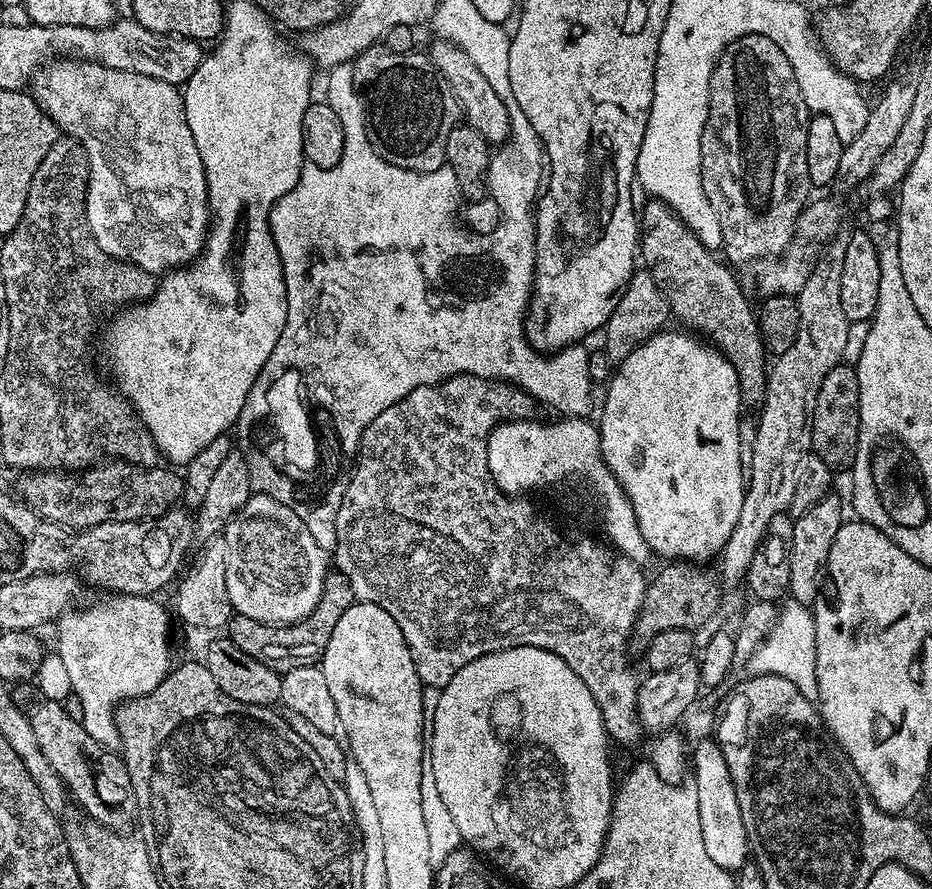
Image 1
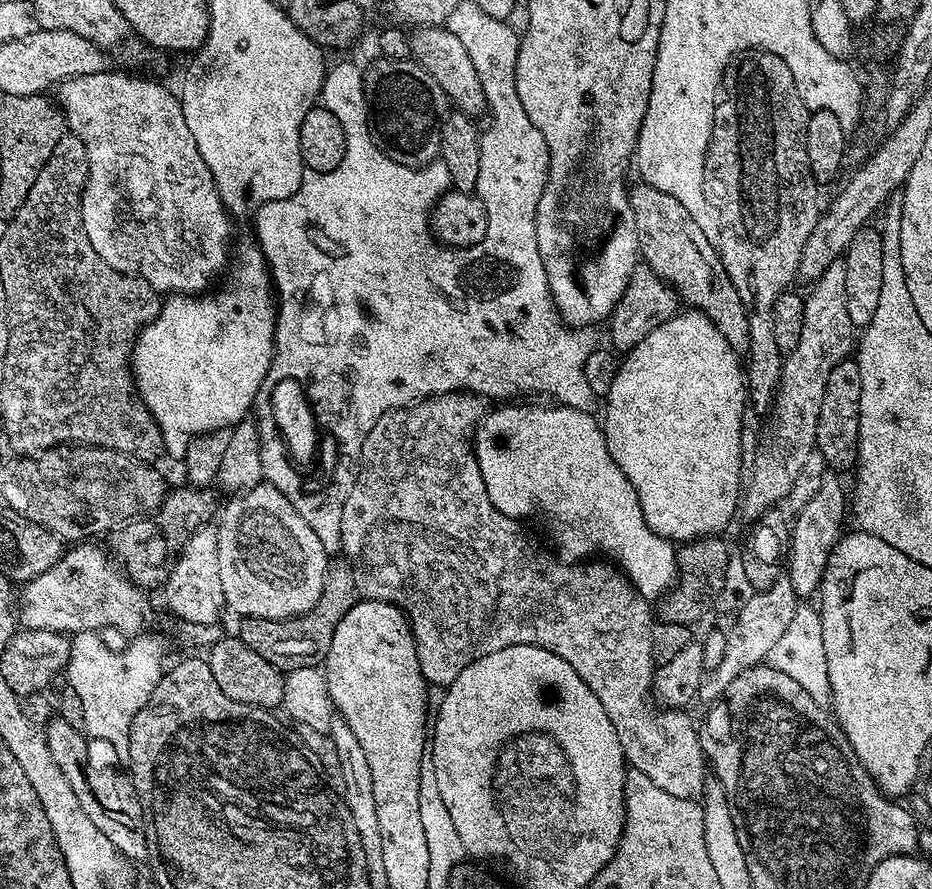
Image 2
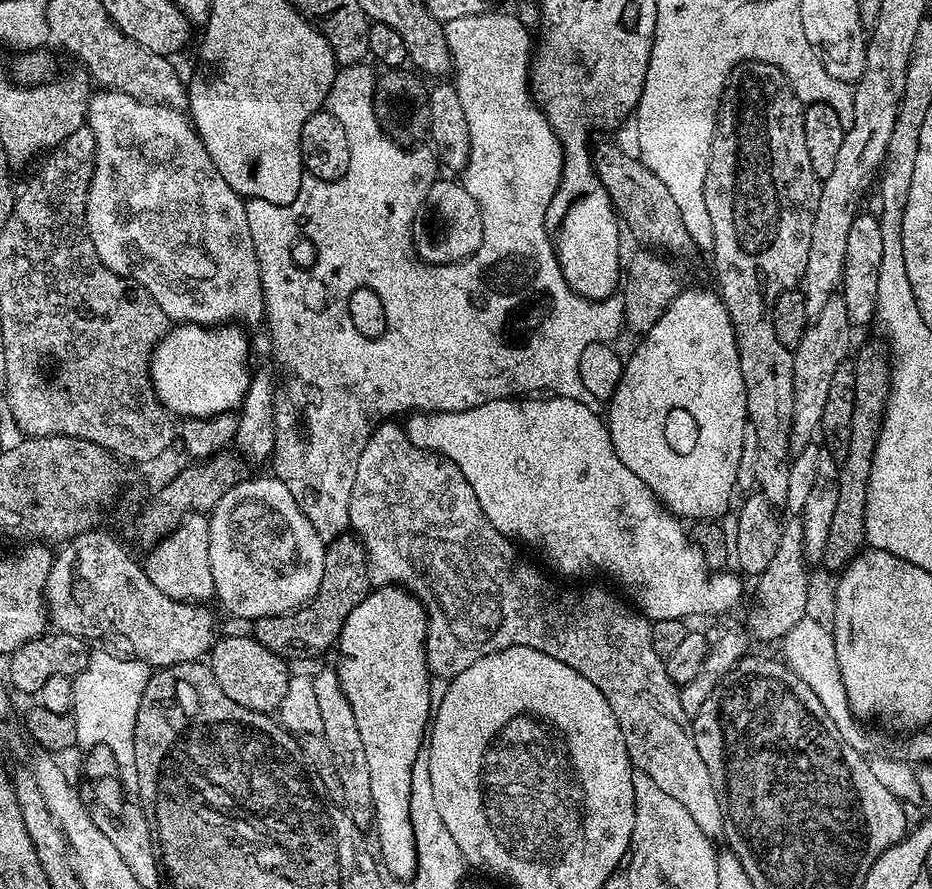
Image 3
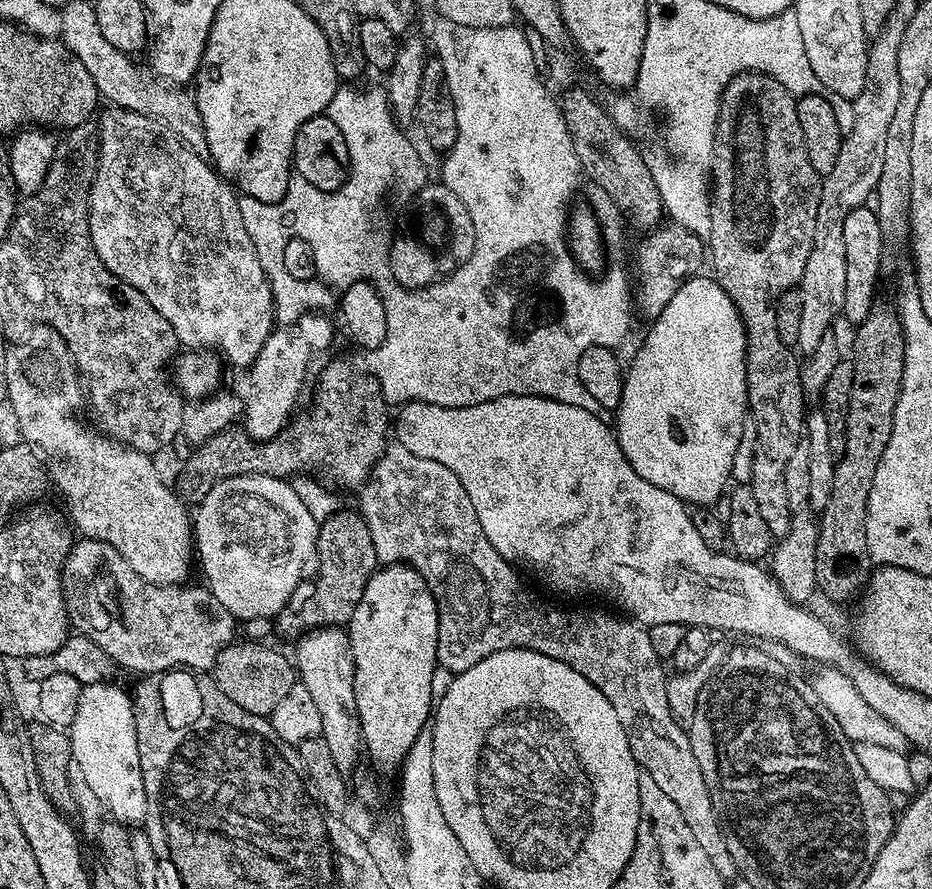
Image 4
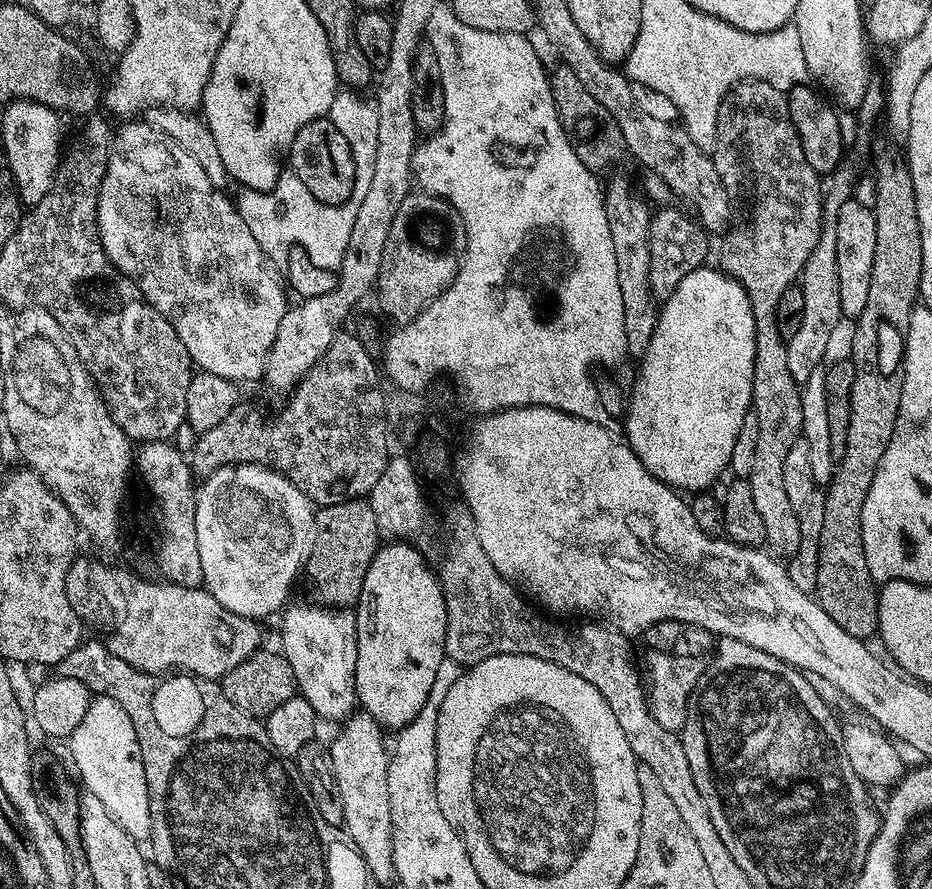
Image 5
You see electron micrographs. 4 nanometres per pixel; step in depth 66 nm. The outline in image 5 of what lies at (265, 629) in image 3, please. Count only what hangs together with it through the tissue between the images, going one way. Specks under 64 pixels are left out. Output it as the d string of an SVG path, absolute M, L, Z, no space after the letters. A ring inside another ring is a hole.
M361 498L358 500L347 500L341 504L323 505L323 507L316 512L316 537L314 538L312 553L310 554L310 558L308 559L308 563L306 565L307 571L310 570L312 572L316 572L316 592L320 595L320 597L318 597L319 603L329 608L342 608L345 610L351 609L362 594L362 582L366 582L366 570L370 570L370 562L375 558L376 549L381 547L381 544L382 537L379 530L376 528L374 510L372 509L371 503L369 503L367 499Z

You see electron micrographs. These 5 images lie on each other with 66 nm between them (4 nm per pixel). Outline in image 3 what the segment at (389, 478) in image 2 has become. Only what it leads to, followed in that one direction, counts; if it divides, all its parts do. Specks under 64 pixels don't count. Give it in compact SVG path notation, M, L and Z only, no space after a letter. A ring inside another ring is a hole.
M380 422L373 427L372 434L358 458L354 490L350 494L348 527L356 539L364 545L364 553L368 555L369 581L376 586L395 586L404 589L405 592L411 592L424 607L424 613L428 615L428 637L424 644L428 647L426 658L429 673L432 676L440 676L447 682L452 677L462 674L462 670L466 670L466 666L474 666L474 662L478 662L478 658L486 658L486 654L494 654L498 650L506 650L514 646L530 646L534 650L542 650L542 654L550 654L550 658L558 658L558 662L566 662L566 666L578 670L578 674L582 674L582 678L594 682L594 686L598 686L598 690L602 690L606 702L610 702L610 710L614 710L614 718L618 718L618 726L626 738L626 750L632 759L633 769L641 776L648 776L650 782L654 782L654 786L658 790L662 790L662 794L674 798L674 802L679 802L690 813L690 818L694 818L694 822L698 822L698 830L702 830L702 834L706 834L713 842L719 841L724 834L722 806L716 797L714 782L710 782L706 762L702 762L702 754L698 754L698 746L694 746L690 718L682 710L677 685L669 680L664 660L658 654L654 654L652 649L652 624L648 617L633 610L627 603L624 605L614 593L607 592L604 588L592 588L589 592L578 593L577 596L556 596L551 582L534 565L527 564L520 557L519 550L516 549L519 547L509 537L503 536L488 521L482 506L478 506L478 498L474 498L474 490L470 486L470 482L466 482L466 474L462 474L462 470L458 470L456 463L441 456L439 452L430 452L426 448L414 446L414 442L410 442L403 427L399 423L397 425L392 423L396 422Z

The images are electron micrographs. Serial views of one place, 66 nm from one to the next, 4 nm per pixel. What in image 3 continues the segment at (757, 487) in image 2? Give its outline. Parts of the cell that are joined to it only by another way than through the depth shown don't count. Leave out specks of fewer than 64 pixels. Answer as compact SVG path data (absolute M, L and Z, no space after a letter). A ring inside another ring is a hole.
M839 295L831 296L816 316L811 317L802 342L794 349L794 418L792 419L792 452L799 454L809 447L808 439L819 433L822 422L822 410L826 410L826 394L830 394L830 381L834 379L834 370L844 360L849 359L848 347L852 344L854 326L846 314L846 306Z

